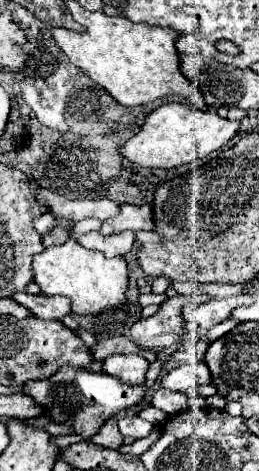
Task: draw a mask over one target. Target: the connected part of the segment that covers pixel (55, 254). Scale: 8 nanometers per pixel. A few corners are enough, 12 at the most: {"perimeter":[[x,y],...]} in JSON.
{"perimeter":[[102,221],[78,222],[62,246],[34,254],[34,282],[66,296],[74,314],[124,302],[128,266],[76,241]]}

